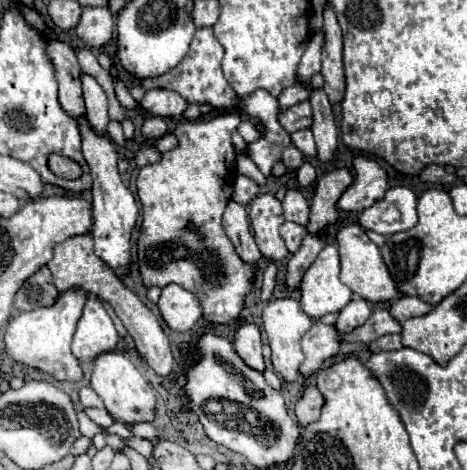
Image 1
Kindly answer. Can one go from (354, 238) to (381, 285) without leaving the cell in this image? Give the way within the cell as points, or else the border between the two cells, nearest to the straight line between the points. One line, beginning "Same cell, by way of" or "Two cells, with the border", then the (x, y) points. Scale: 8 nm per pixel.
Same cell, by way of (357, 269)

